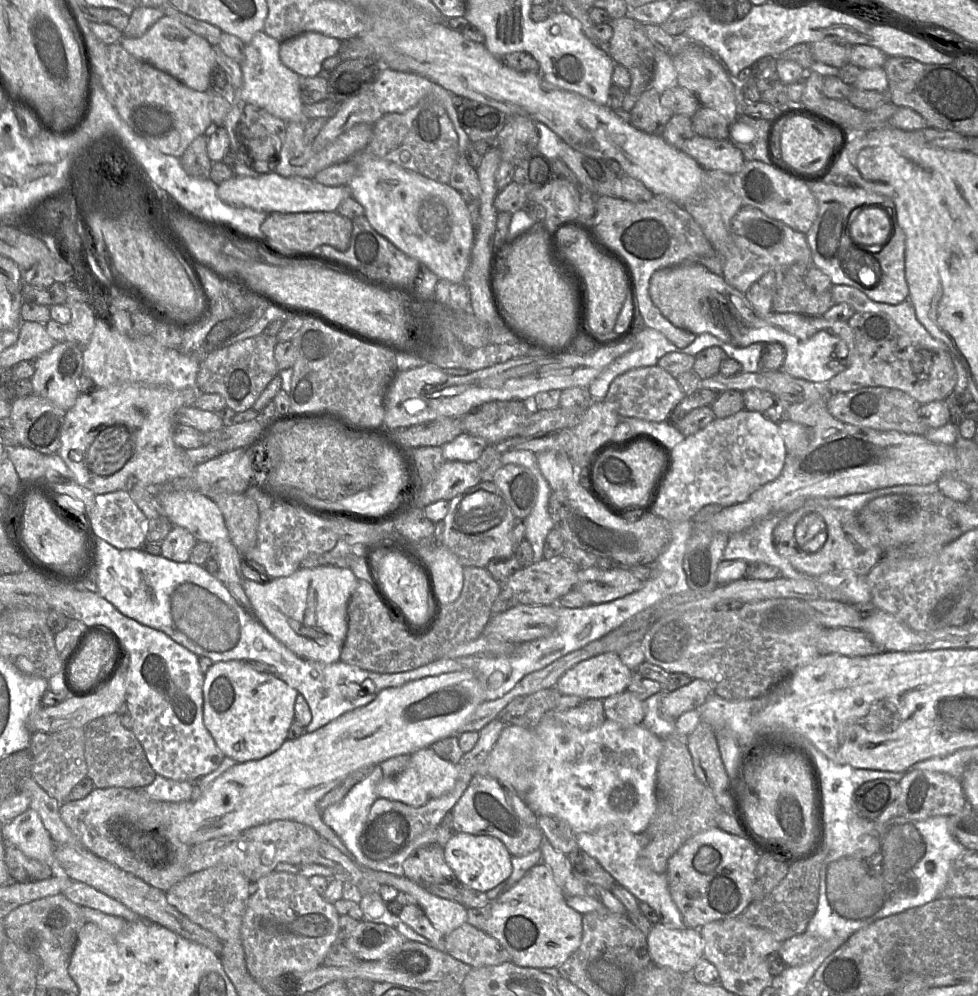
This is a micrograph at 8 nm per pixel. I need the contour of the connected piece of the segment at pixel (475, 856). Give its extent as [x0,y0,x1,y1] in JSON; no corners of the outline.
[443,833,512,892]

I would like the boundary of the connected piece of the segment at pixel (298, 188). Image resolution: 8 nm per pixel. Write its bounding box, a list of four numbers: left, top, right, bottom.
[217,172,352,213]

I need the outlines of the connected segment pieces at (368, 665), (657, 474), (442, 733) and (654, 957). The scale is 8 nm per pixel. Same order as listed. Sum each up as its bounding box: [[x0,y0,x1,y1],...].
[[340,567,501,673],[594,442,668,511],[152,670,484,881],[646,923,704,975]]

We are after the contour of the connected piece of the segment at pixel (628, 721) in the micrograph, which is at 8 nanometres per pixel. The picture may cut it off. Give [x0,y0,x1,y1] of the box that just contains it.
[603,690,645,728]

